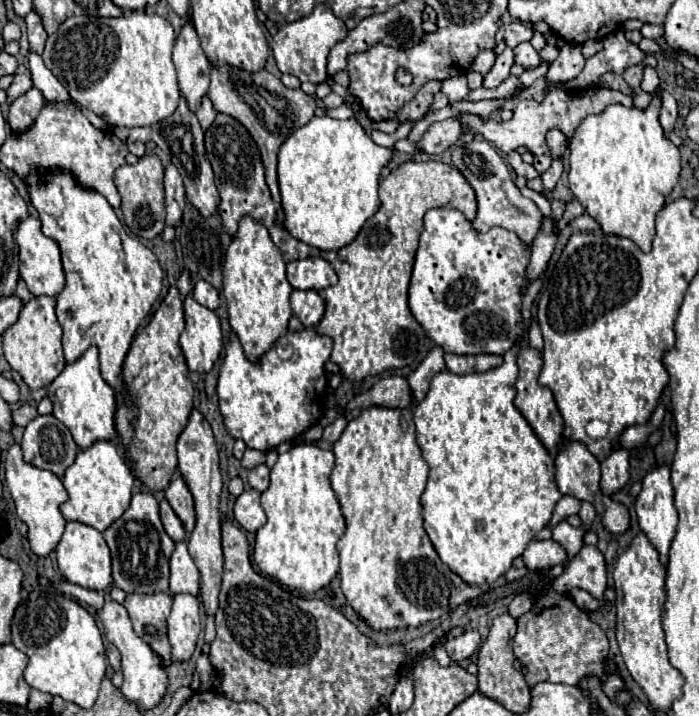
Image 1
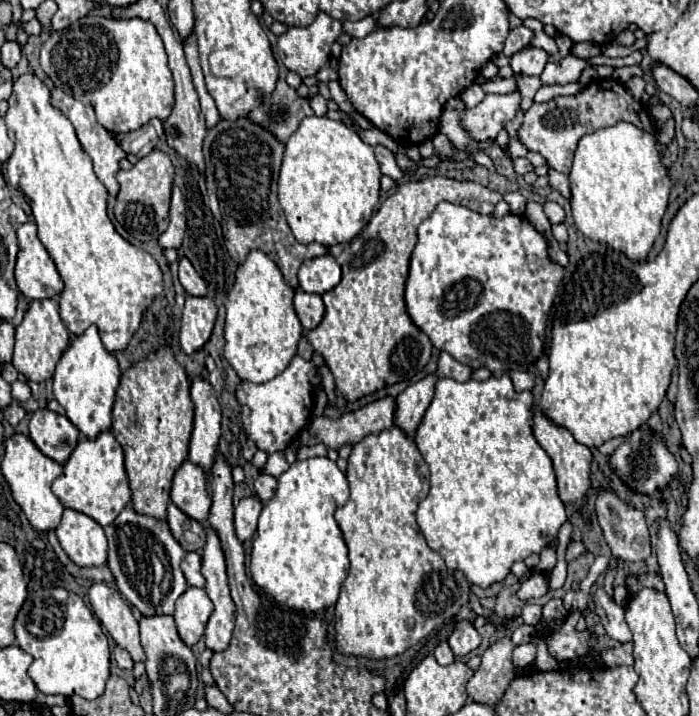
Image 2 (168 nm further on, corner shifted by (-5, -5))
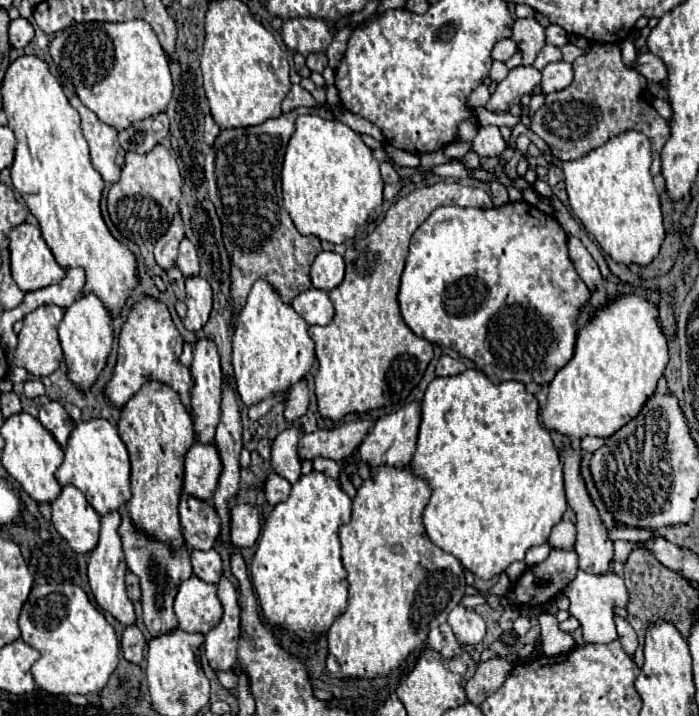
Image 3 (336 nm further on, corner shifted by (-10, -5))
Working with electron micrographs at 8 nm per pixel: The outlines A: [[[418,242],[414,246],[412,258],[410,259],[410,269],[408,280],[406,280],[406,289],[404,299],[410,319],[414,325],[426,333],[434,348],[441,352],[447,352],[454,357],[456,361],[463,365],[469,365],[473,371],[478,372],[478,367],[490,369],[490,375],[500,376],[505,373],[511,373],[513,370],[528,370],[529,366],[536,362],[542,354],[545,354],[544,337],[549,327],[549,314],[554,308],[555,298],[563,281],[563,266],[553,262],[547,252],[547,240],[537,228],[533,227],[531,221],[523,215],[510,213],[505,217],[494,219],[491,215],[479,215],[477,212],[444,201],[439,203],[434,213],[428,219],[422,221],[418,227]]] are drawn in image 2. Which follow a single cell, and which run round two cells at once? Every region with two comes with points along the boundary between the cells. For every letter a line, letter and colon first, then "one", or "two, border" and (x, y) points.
A: one

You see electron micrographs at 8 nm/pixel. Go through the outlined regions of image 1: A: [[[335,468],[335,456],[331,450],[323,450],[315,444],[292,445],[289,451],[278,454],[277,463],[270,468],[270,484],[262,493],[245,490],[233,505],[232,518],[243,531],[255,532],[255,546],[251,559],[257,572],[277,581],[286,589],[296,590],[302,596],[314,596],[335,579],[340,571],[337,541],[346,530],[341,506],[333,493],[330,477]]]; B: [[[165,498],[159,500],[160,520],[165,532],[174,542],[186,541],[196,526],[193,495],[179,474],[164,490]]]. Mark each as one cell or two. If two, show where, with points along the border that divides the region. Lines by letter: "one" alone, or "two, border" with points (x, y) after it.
A: two, border (261, 493), (259, 503), (266, 520), (256, 533)
B: two, border (165, 497), (182, 523), (186, 537)

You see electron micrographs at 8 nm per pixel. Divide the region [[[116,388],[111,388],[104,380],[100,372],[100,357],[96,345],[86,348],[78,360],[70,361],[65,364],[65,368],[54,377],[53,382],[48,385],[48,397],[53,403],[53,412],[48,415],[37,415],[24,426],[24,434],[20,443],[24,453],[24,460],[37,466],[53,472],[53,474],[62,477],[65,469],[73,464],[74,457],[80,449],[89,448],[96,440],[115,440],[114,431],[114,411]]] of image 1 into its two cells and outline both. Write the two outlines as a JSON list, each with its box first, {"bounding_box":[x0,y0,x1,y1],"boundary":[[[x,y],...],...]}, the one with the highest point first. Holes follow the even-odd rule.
[{"bounding_box":[48,345,116,450],"boundary":[[[96,345],[86,348],[78,360],[65,364],[61,373],[48,385],[48,397],[53,403],[52,414],[69,428],[79,450],[89,448],[96,440],[115,440],[115,392],[116,388],[111,388],[100,372]]]},{"bounding_box":[20,413,79,477],"boundary":[[[52,413],[30,420],[24,426],[20,445],[25,461],[60,477],[79,451],[69,428]]]}]

